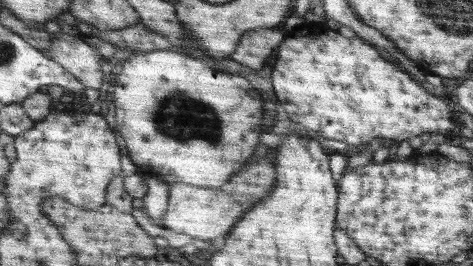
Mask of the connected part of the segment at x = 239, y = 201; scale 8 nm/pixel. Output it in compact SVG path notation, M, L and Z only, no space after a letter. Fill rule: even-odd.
M255 162L239 174L239 178L231 178L227 186L209 188L193 186L183 182L169 184L169 201L167 213L163 217L161 226L183 234L189 234L196 242L213 240L217 236L227 236L237 220L253 208L259 200L263 200L275 184L275 166L271 162Z

